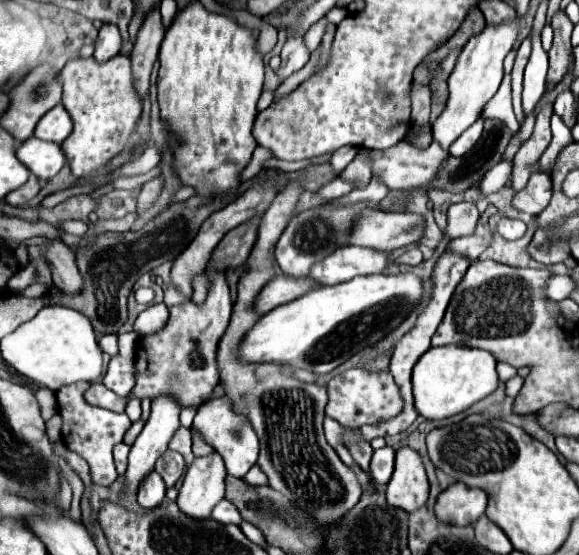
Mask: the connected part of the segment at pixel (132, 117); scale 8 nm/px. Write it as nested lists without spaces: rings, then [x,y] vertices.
[[[74,55],[60,71],[60,81],[64,85],[62,105],[74,121],[74,131],[60,147],[74,177],[92,175],[130,145],[142,113],[142,103],[136,99],[130,73],[130,59],[124,55],[116,55],[102,65],[92,57],[82,59]]]

